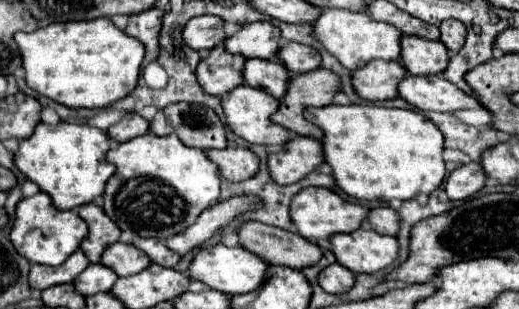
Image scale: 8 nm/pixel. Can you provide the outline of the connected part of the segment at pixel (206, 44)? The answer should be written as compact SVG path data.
M197 16L191 18L185 26L183 26L183 42L191 48L191 50L211 50L219 44L223 44L223 40L227 38L223 32L223 20L217 16Z

